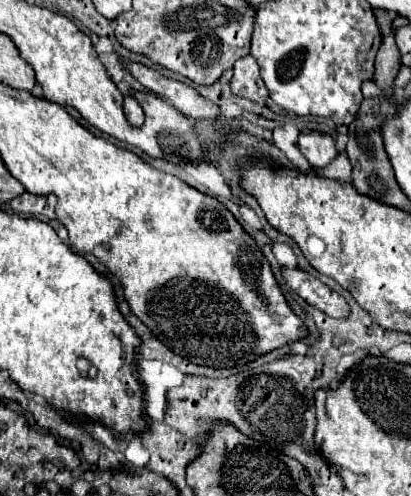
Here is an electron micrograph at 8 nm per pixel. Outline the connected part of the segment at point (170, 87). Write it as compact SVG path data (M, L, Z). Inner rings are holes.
M121 60L121 62L137 78L137 82L141 82L153 94L171 102L181 114L185 114L193 120L197 120L197 118L215 120L221 116L219 106L209 102L207 98L203 98L195 88L191 88L183 82L177 82L177 80L171 80L171 78L167 78L155 70L149 70L143 64L127 62L127 60Z

